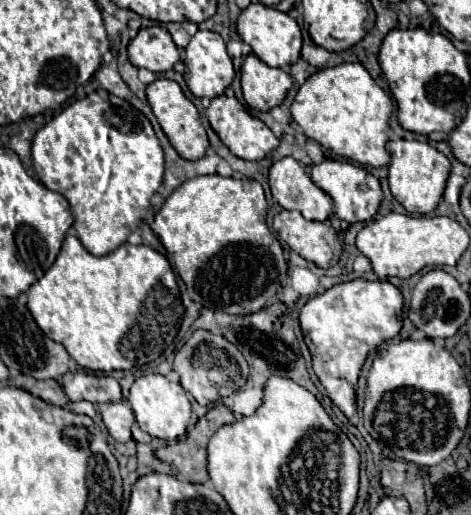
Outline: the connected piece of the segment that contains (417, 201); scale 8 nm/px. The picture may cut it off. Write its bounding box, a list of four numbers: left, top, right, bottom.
[386,139,450,215]

